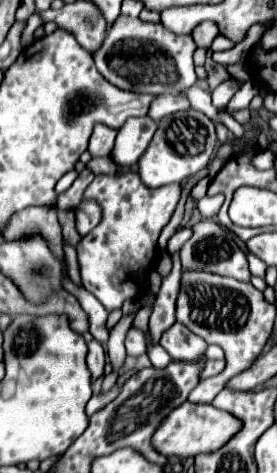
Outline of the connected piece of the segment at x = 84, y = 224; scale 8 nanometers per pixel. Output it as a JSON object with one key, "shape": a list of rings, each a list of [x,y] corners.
{"shape":[[[93,200],[81,202],[75,208],[75,224],[81,236],[87,236],[95,228],[95,224],[99,224],[99,220],[101,220],[101,208]]]}

